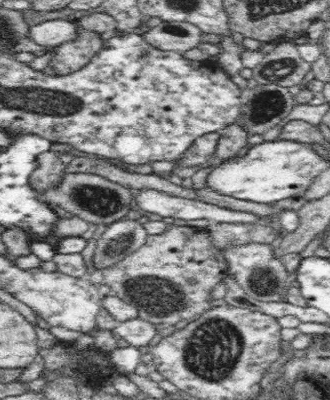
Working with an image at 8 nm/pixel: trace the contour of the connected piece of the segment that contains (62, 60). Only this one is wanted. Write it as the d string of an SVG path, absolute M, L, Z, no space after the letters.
M78 21L74 23L77 33L75 40L49 48L53 53L51 67L55 71L63 71L63 74L74 73L88 65L103 43L99 33L85 30Z

